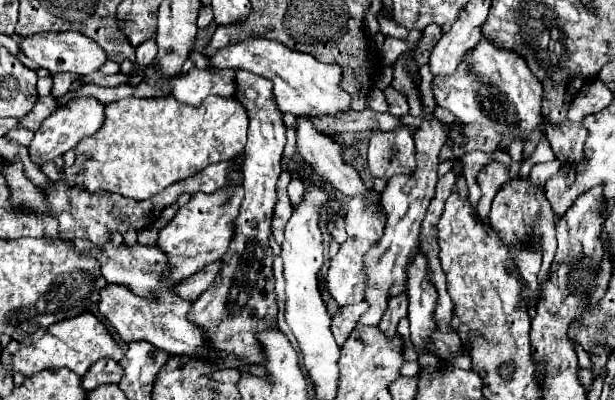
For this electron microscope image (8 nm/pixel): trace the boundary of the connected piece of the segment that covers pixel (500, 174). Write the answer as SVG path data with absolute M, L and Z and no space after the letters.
M497 160L489 162L479 174L477 174L477 182L481 188L481 200L477 202L477 216L485 218L485 214L489 214L489 206L497 194L497 190L501 190L501 186L509 180L509 168Z

